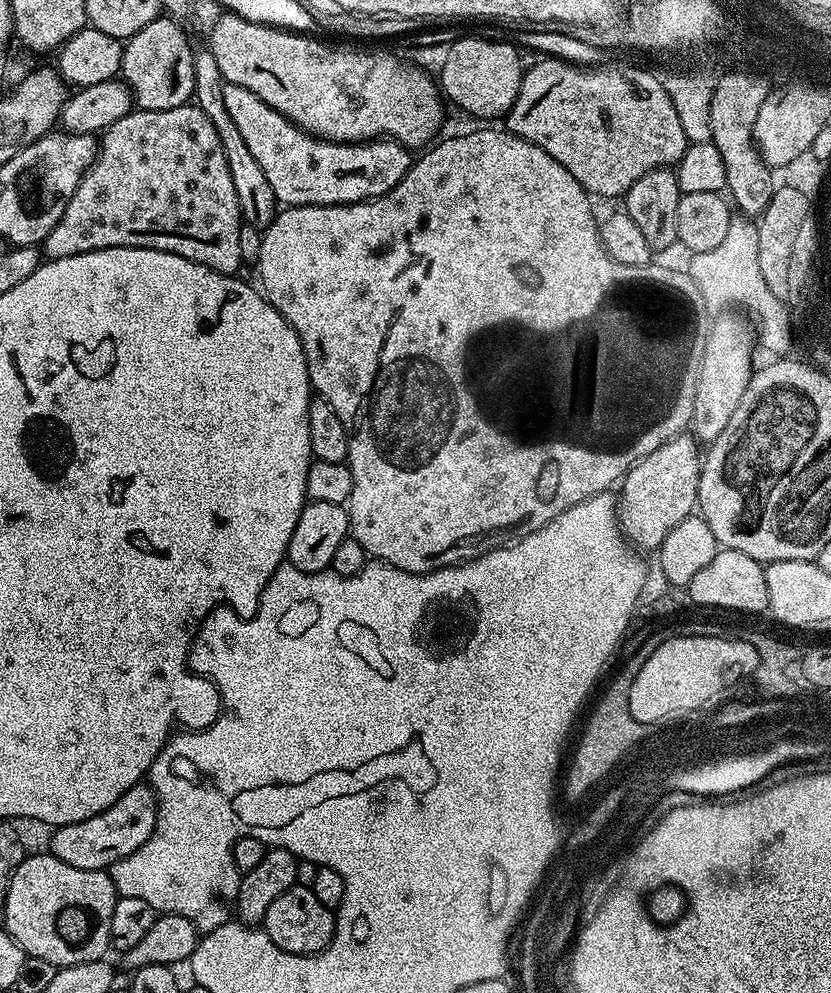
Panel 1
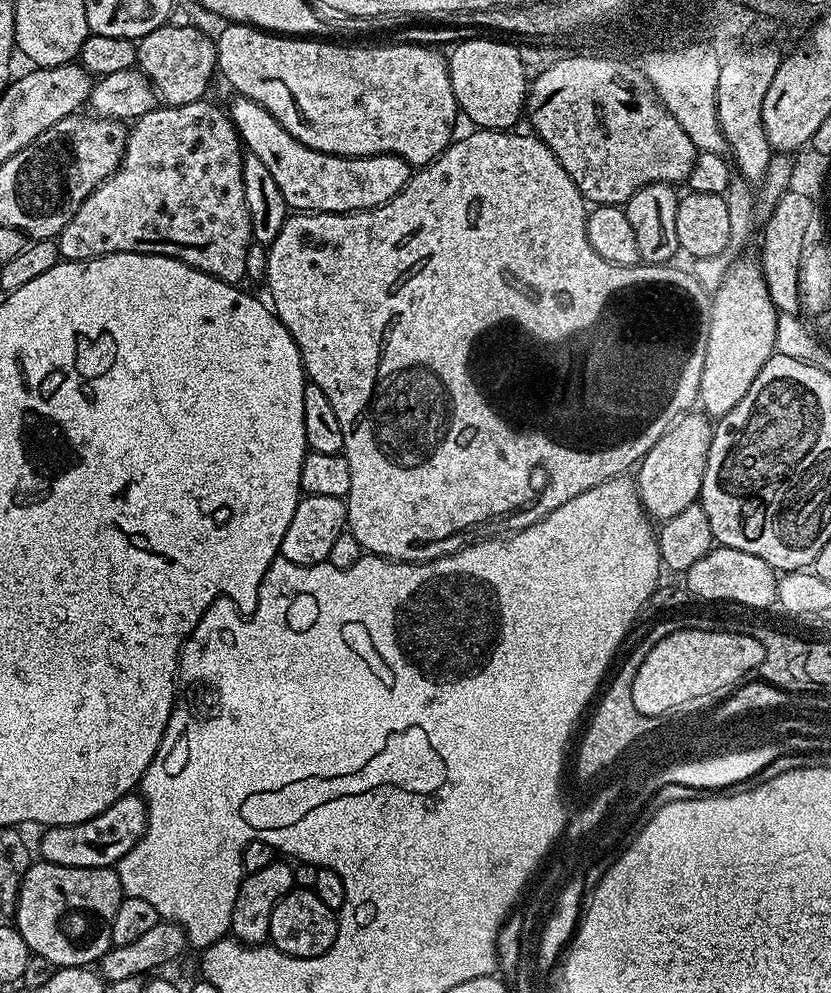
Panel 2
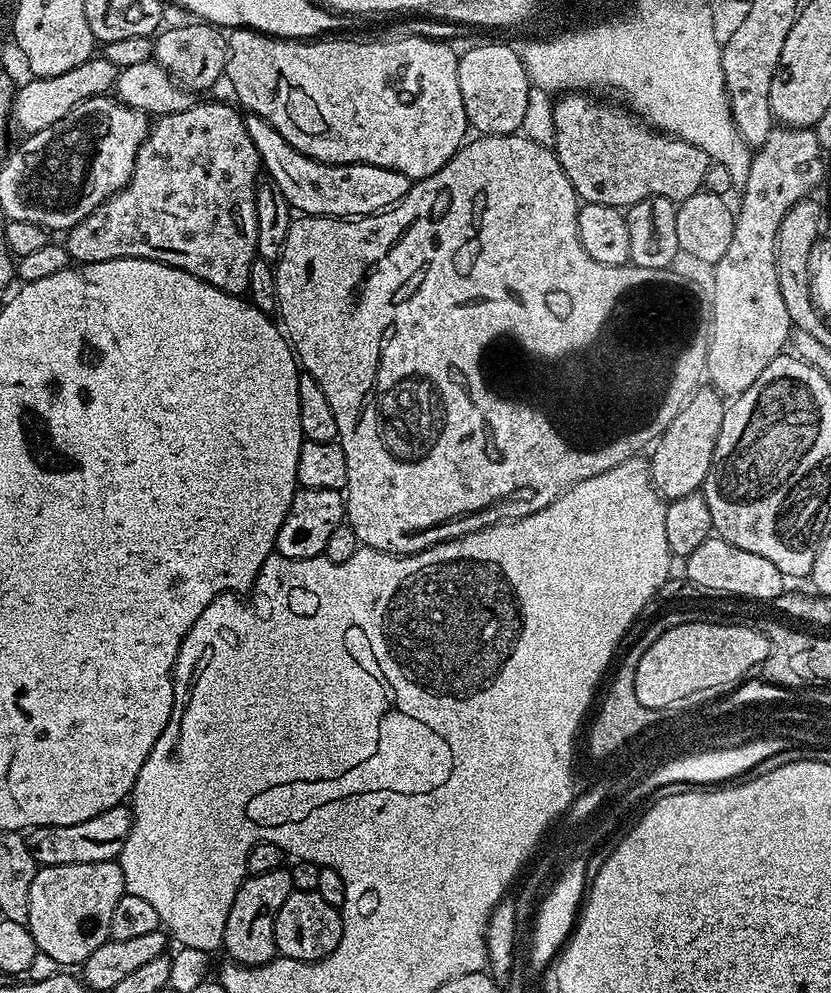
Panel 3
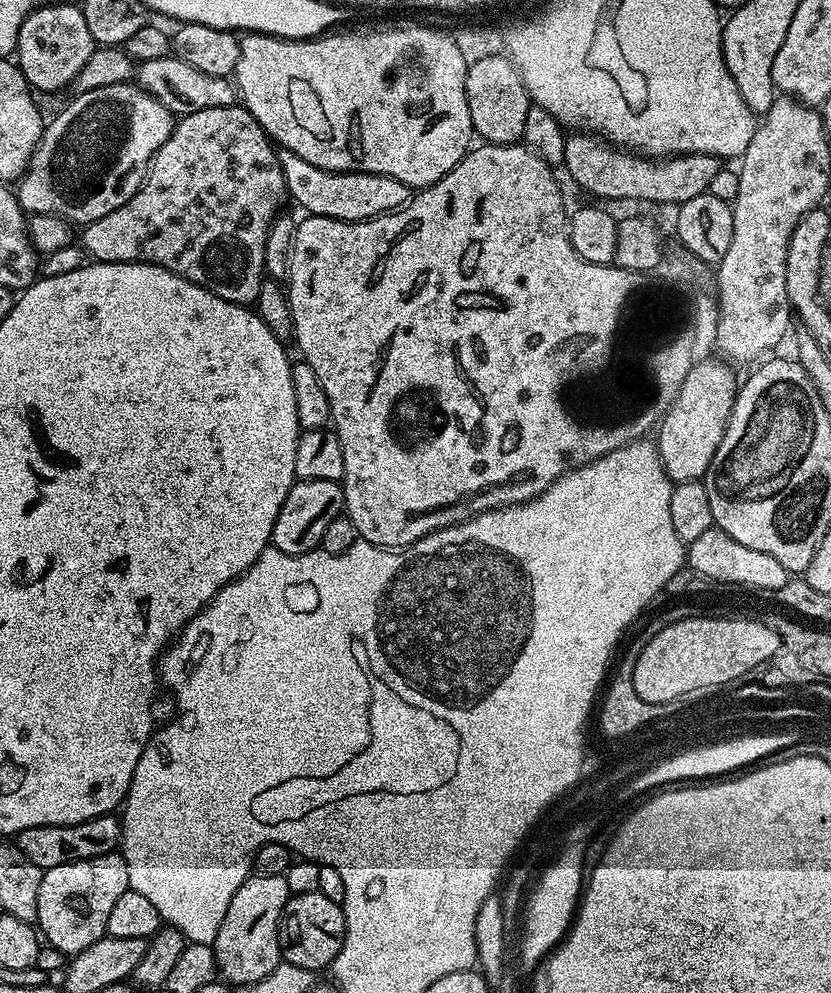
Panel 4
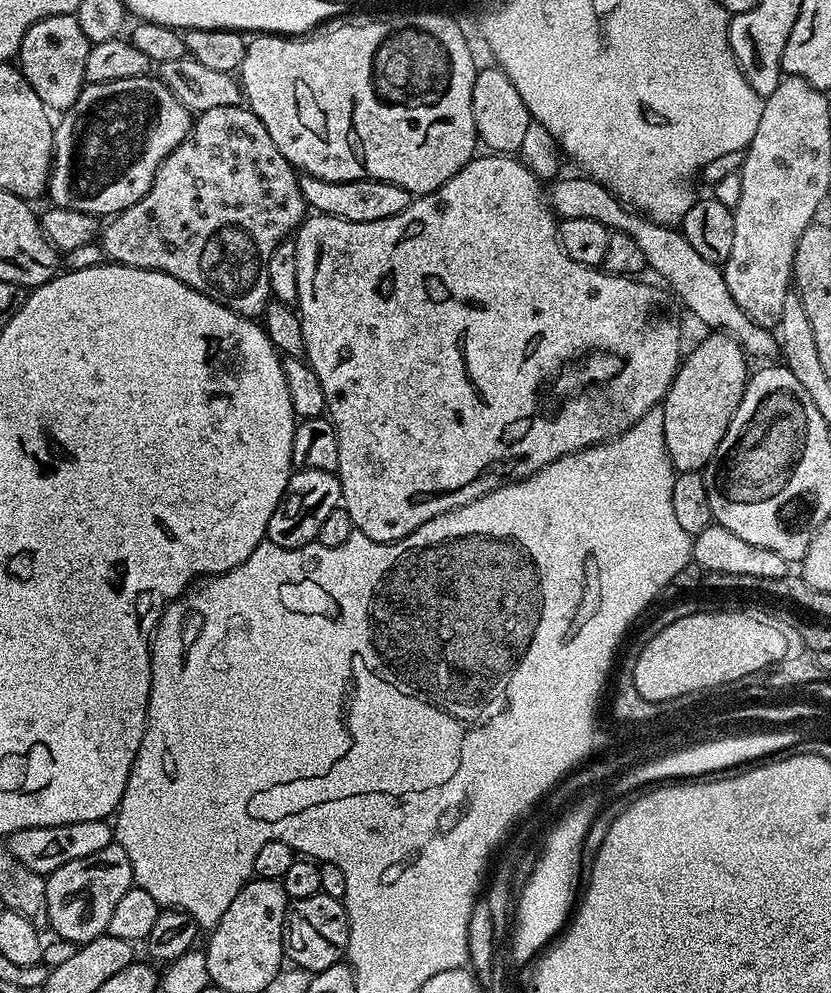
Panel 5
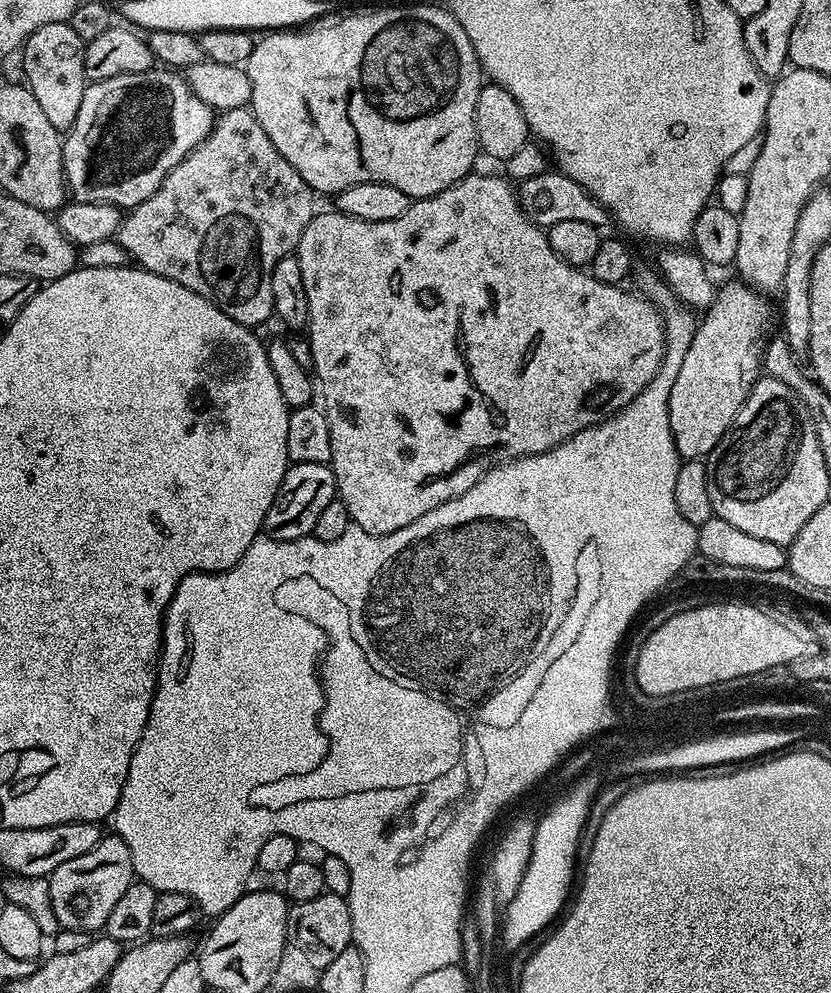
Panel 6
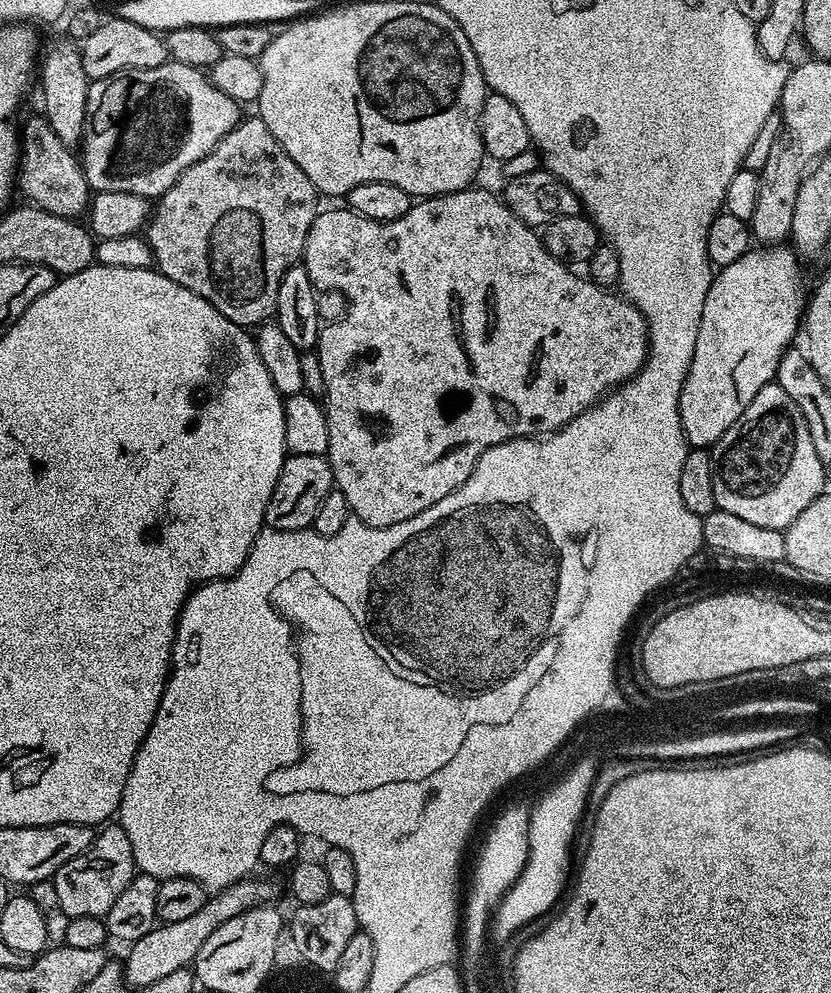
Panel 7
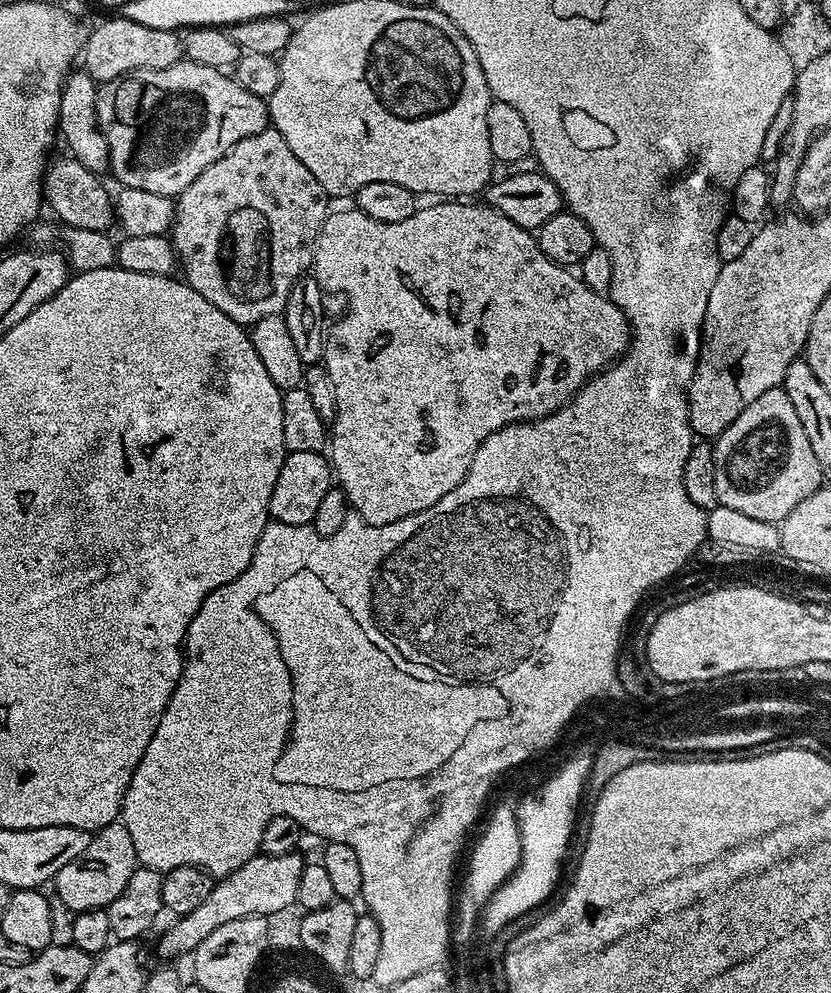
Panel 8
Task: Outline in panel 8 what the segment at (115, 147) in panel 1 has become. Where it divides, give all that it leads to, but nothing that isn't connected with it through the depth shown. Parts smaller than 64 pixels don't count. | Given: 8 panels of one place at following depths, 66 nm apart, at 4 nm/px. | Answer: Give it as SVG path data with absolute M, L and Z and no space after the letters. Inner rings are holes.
M269 126L250 138L242 138L242 142L238 142L222 158L218 158L218 162L206 166L206 170L202 170L202 174L198 174L198 178L194 178L194 182L190 182L190 186L186 186L186 190L182 190L180 195L175 197L176 213L172 219L170 239L172 249L176 251L179 271L184 271L183 279L191 288L198 290L198 294L202 294L206 302L218 306L218 310L222 310L226 318L239 324L251 326L267 316L281 315L293 285L312 267L312 249L316 242L316 233L320 231L326 215L324 200L326 201L326 193L322 186L318 186L318 178L314 178L314 174L310 174L310 170L306 170L306 166L302 166L298 158L294 158L294 150L286 146L286 138L282 138L277 128Z

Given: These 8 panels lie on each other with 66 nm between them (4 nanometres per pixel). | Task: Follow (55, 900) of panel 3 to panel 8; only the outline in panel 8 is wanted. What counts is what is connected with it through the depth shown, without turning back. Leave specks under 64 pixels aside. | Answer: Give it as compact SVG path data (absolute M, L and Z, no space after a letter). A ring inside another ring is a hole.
M122 822L107 824L92 833L90 846L86 846L86 850L82 850L74 862L66 862L66 866L58 870L54 881L55 899L65 903L75 913L107 909L108 904L114 902L122 890L126 890L126 882L130 882L130 874L134 874L137 866L130 830L126 830Z

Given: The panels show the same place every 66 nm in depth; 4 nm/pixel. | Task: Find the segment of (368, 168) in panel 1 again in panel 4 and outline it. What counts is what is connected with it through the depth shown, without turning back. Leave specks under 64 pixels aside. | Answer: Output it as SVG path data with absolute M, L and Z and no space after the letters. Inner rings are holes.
M281 151L279 153L284 191L303 211L310 216L325 216L335 220L372 220L376 216L386 216L389 212L399 212L412 199L413 189L398 178L386 174L369 172L323 172L318 166L310 166L298 154Z

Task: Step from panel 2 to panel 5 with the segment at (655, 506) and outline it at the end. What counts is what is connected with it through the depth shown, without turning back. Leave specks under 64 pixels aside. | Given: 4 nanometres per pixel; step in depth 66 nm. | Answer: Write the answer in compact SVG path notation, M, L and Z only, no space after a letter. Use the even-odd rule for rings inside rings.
M709 334L681 360L680 369L662 401L666 450L677 473L700 472L708 467L742 402L750 375L747 363L740 343L725 334Z

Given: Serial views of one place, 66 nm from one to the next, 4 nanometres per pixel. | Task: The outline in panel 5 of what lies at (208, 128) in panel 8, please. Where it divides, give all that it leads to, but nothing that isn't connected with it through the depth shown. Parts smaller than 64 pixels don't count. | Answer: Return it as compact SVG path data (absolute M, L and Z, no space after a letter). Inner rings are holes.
M149 74L147 76L139 76L138 78L118 78L117 80L102 82L101 84L85 83L80 96L74 102L74 106L67 108L54 124L52 134L52 172L48 176L47 199L52 199L49 201L57 208L73 208L82 214L90 214L97 218L112 218L121 212L125 212L127 208L134 206L134 202L138 202L147 194L156 177L156 171L160 169L160 163L179 144L183 144L184 139L188 137L188 133L192 131L193 123L193 113L189 112L186 106L182 106L182 102L178 102L178 98L174 98L174 94L170 89L155 75Z

